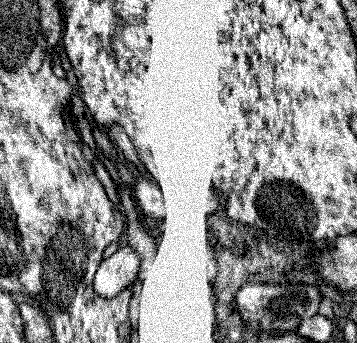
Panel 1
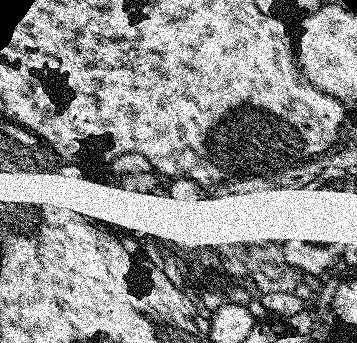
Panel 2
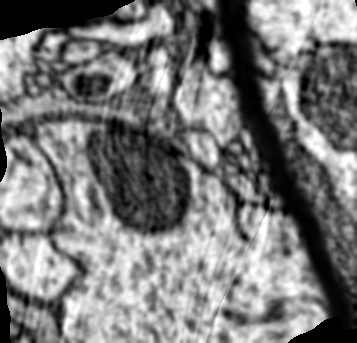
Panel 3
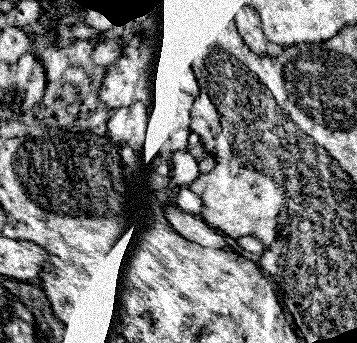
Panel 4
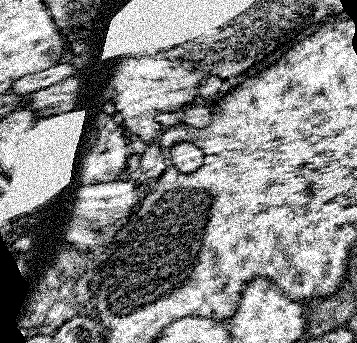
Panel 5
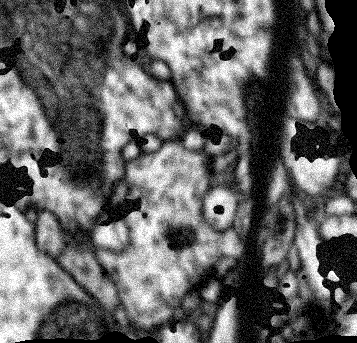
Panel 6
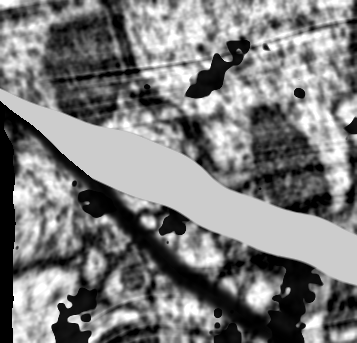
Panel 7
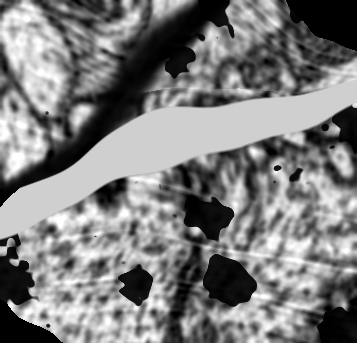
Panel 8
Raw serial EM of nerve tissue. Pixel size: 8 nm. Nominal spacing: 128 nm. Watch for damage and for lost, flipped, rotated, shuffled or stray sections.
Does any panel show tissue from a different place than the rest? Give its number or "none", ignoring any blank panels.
none

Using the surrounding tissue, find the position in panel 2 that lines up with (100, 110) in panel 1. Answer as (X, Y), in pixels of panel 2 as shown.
(118, 164)

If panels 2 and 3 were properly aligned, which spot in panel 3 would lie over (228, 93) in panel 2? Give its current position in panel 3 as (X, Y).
(145, 232)

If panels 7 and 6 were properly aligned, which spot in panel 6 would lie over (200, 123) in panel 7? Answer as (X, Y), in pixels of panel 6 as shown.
(186, 85)

